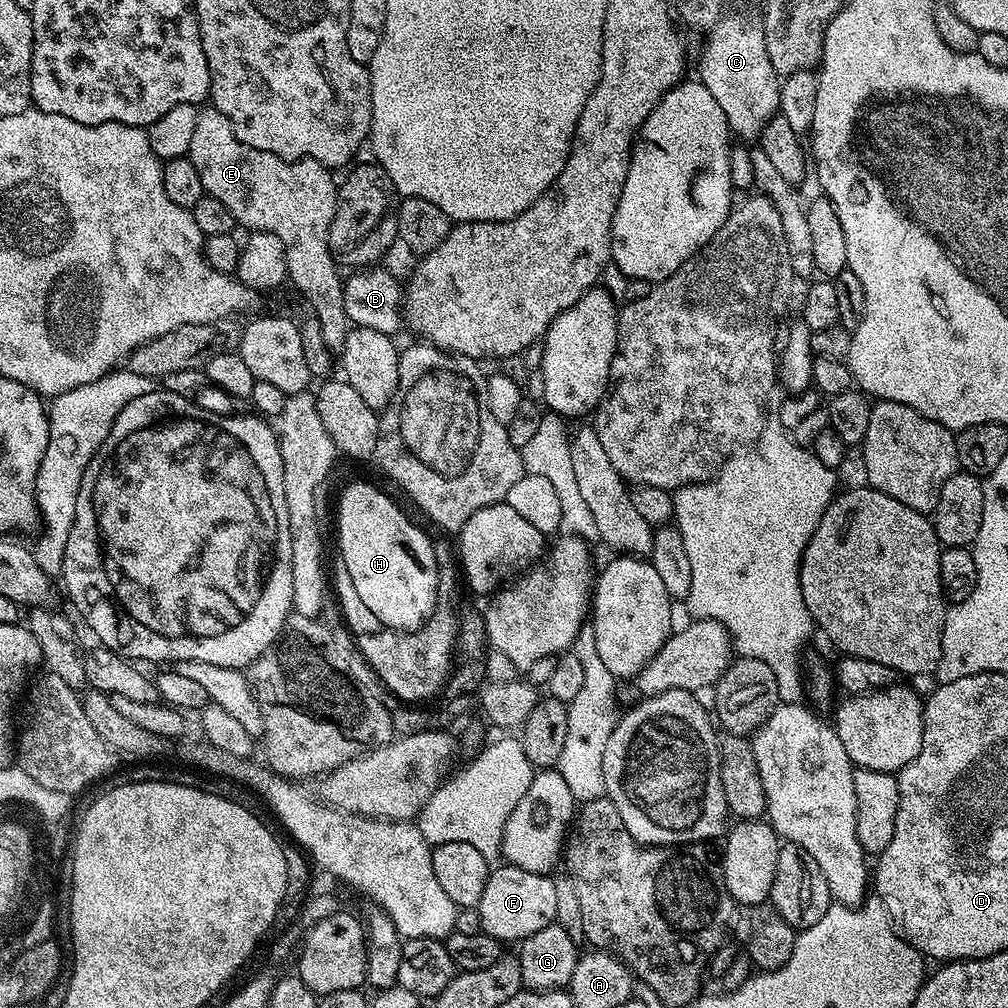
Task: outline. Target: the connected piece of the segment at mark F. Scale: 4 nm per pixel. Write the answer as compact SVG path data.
M505 863L504 868L493 867L488 874L486 890L478 905L480 927L488 935L501 942L516 940L522 942L530 934L538 934L556 920L558 894L556 880L542 872L527 872Z

